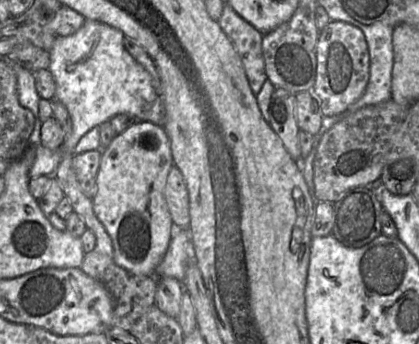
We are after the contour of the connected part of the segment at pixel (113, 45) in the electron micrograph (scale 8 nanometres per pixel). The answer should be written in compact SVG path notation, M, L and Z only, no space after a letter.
M86 19L73 34L57 36L49 51L48 70L56 82L55 99L67 108L72 119L72 133L62 148L50 150L41 143L38 167L31 170L31 179L55 176L64 152L74 152L80 139L92 128L110 121L118 114L130 114L141 121L164 125L165 107L156 92L150 74L126 50L122 31L105 23Z

